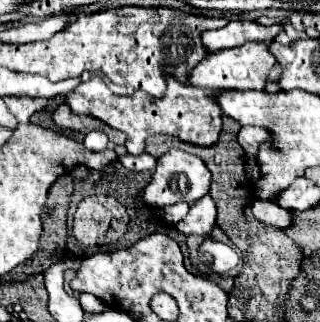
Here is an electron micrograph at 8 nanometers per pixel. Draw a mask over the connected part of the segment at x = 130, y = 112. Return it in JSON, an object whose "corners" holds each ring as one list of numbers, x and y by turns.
{"corners":[[243,43,233,49,223,49,201,59,191,73,187,75,187,85,181,85,175,77,165,75,167,91,163,97,152,97,144,91,136,91,131,95,115,95,99,75,81,81,75,89,65,93,65,101,77,115,93,115,101,119,113,129,127,133,127,151,133,155,143,153,145,139,149,135,171,135,181,141,211,147,217,143,221,133,221,117,223,111,219,103,215,103,215,95,227,89,237,91,263,91,265,79,271,67,275,65,275,57,267,51,269,43]]}

